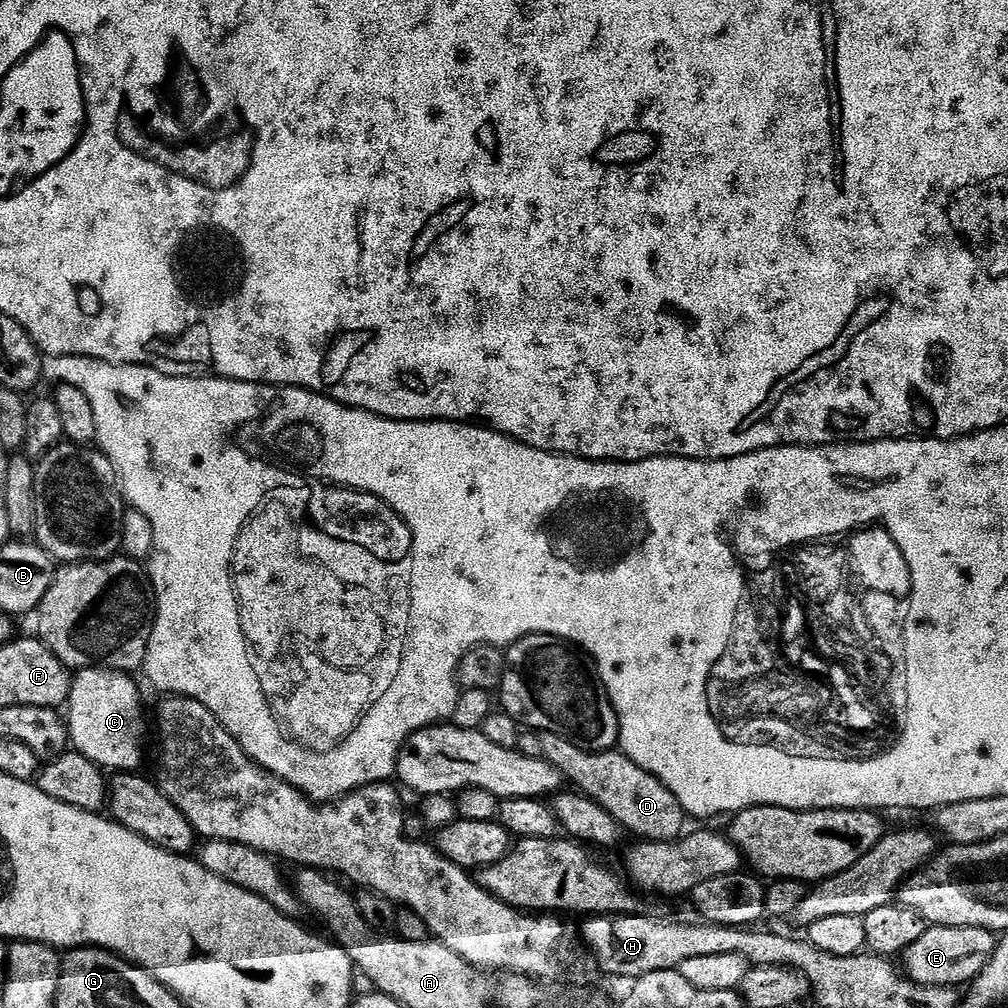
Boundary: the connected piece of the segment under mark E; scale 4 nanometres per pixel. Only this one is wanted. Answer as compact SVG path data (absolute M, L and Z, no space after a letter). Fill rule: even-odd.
M930 926L922 934L922 938L918 938L918 942L914 942L914 946L910 946L902 954L903 971L914 982L918 982L922 986L938 986L939 988L956 988L964 984L971 985L982 969L992 960L992 955L996 952L998 943L997 933L990 930L982 930L974 926Z

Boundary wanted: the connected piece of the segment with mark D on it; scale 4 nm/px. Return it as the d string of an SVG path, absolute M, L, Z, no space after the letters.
M543 733L539 737L540 749L539 755L550 761L553 766L560 771L561 777L565 781L568 780L575 791L589 796L594 802L598 802L598 806L602 806L611 814L619 824L624 827L625 833L632 832L644 842L653 844L667 844L669 840L679 840L685 835L684 820L686 821L686 813L684 807L678 802L678 798L668 789L658 778L654 778L654 774L650 774L646 770L642 770L629 756L624 755L619 750L609 750L607 752L588 752L585 748L574 746L574 742L570 742L566 738L562 738L558 734Z

